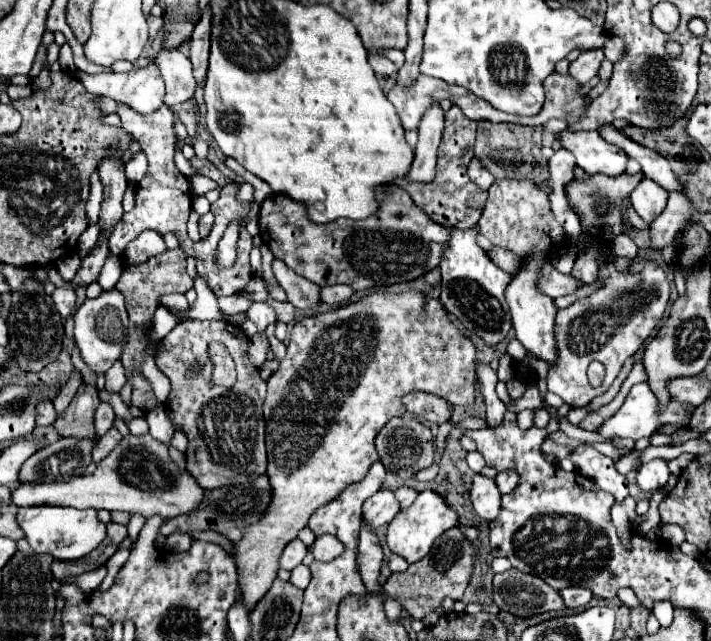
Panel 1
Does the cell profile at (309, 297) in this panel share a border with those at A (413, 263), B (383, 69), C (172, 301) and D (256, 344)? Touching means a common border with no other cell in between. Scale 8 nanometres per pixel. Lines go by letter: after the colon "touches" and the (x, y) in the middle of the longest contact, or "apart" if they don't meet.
A: touches (297, 274)
B: apart
C: apart
D: apart

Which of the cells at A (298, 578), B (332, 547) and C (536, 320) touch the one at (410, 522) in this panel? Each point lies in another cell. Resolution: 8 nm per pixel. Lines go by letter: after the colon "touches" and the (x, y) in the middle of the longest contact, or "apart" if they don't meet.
A: apart
B: apart
C: apart

